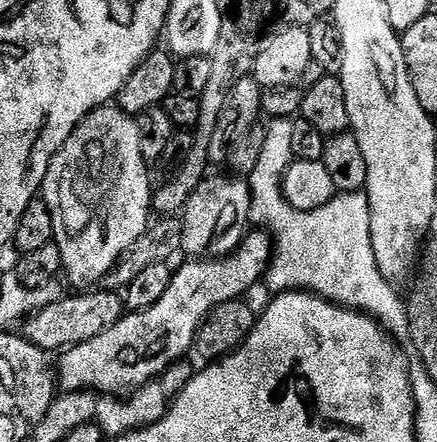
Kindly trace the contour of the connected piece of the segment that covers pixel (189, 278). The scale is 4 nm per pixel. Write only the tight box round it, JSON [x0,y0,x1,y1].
[58,230,274,398]

